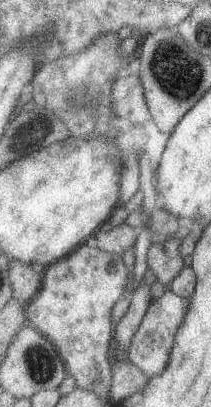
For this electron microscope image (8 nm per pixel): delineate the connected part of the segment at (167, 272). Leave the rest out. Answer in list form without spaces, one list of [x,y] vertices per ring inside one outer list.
[[[184,238],[153,242],[147,255],[149,268],[156,272],[160,283],[168,286],[176,281],[186,267],[186,256],[182,254]]]

